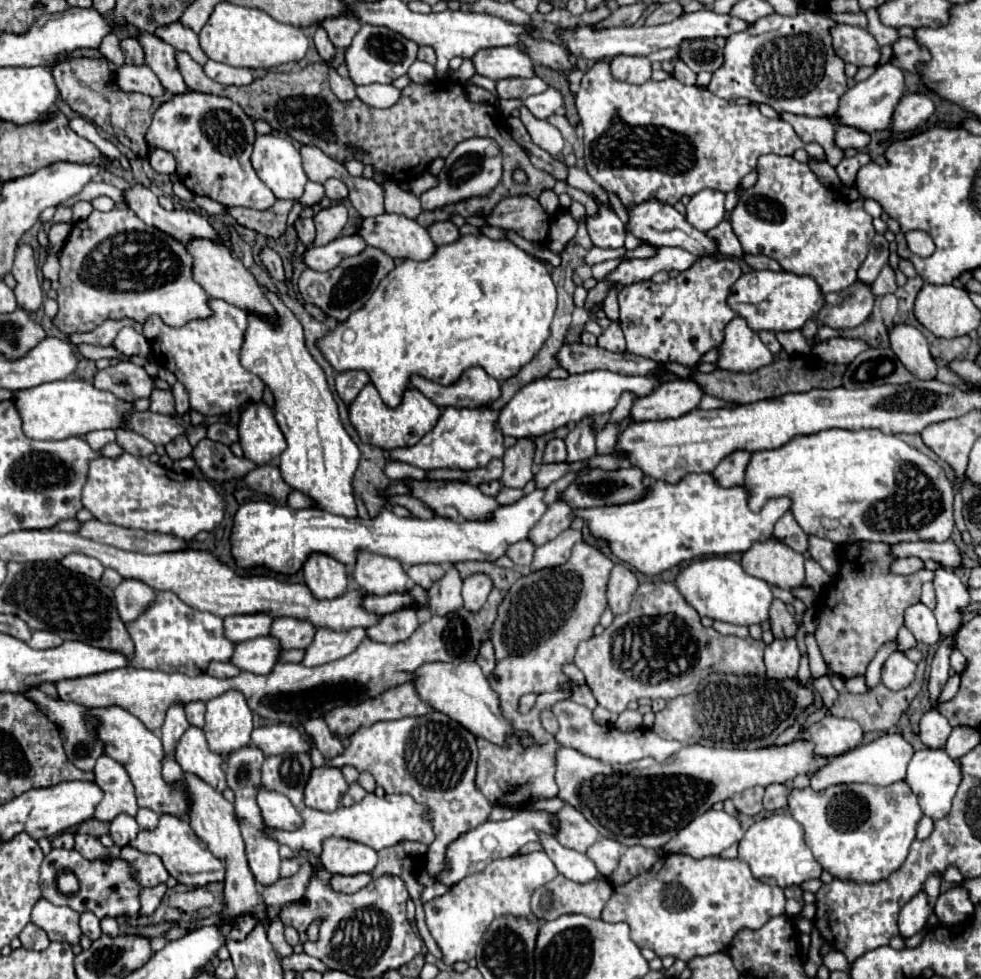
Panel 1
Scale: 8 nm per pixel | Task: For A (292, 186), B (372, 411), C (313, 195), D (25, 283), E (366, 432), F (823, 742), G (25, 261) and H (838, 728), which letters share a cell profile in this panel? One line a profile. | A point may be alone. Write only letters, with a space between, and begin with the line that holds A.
A
B E
C
D G
F H

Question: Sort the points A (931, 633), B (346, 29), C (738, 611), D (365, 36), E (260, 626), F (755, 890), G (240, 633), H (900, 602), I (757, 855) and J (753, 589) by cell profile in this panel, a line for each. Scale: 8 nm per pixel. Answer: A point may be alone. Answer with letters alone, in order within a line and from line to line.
A
B
C J
D
E G
F
H
I

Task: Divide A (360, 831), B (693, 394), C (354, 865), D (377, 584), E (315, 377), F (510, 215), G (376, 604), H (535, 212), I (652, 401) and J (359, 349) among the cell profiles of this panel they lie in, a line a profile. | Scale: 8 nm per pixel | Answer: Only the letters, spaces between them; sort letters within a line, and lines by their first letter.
A
B I
C
D
E
F H
G
J

